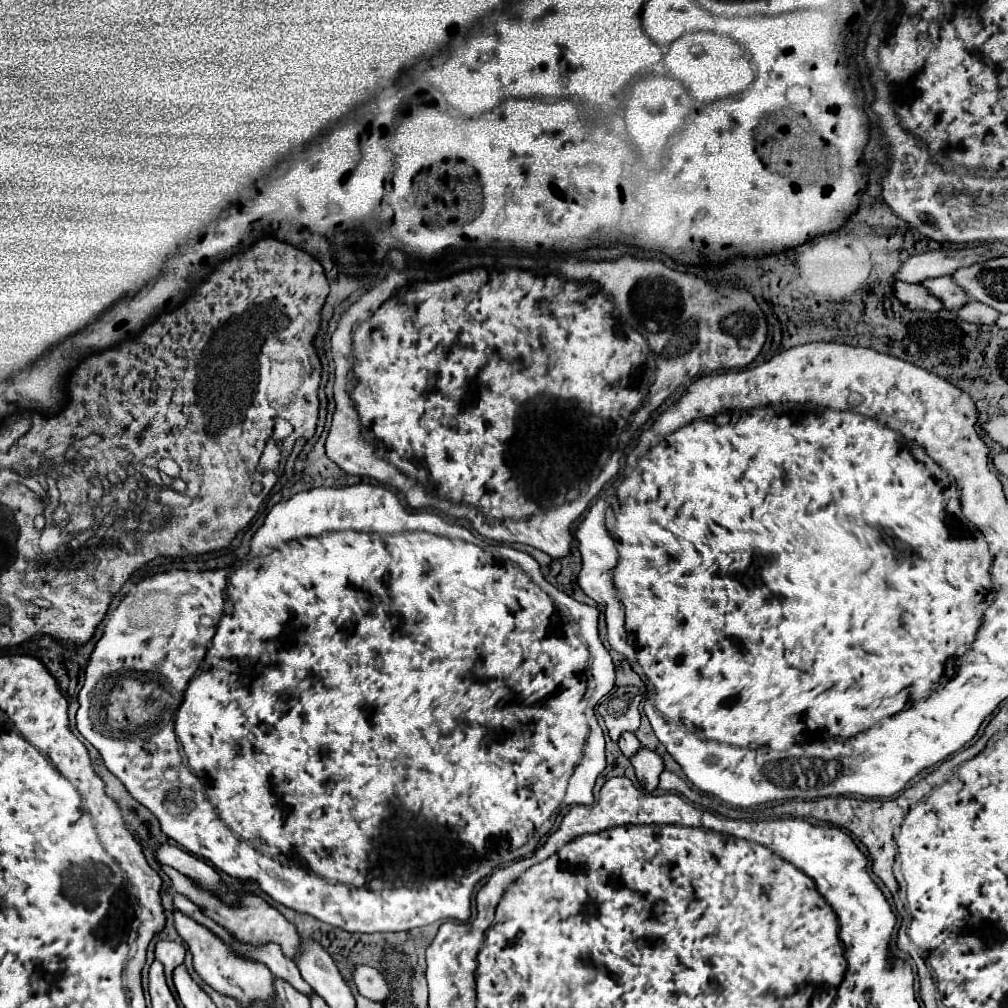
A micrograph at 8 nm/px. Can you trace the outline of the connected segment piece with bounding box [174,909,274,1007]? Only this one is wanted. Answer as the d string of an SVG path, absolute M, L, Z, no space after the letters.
M174 909L174 923L176 923L176 931L180 933L180 937L188 943L188 949L192 951L192 961L194 961L196 973L210 987L214 987L216 991L220 991L224 995L238 999L242 1003L242 1007L248 1007L248 1003L252 999L262 999L262 1001L272 999L272 995L274 995L272 973L268 971L268 967L264 967L264 963L252 963L250 959L238 955L230 945L220 941L218 935L212 935L212 931L200 927L200 923L196 923L194 919L188 919L182 911Z

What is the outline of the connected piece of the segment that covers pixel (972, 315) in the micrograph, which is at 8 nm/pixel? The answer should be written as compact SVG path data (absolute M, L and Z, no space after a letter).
M970 299L964 307L960 307L960 311L956 311L956 315L962 321L968 321L968 323L986 323L986 325L992 325L996 321L996 317L998 317L998 311L994 311L992 307L986 307L980 301Z

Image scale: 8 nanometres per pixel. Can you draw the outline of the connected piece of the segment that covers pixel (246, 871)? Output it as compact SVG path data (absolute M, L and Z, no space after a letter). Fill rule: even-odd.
M358 483L352 485L352 487L342 487L342 489L310 489L310 491L296 493L296 495L290 497L288 501L282 501L282 503L278 503L278 505L272 507L272 511L268 513L264 525L262 525L262 527L254 533L254 537L252 537L251 549L249 556L247 557L250 561L248 561L244 567L238 568L230 575L228 589L226 589L226 569L214 569L214 571L184 571L184 569L172 569L172 571L156 573L156 575L152 575L152 577L148 577L148 579L142 579L142 581L140 581L140 583L138 583L138 585L120 601L118 609L112 613L110 621L108 621L106 627L104 627L104 633L102 633L100 641L96 643L96 647L94 647L94 651L92 651L92 655L90 655L90 663L88 663L88 669L86 669L86 671L88 671L88 673L86 673L86 681L90 681L90 683L84 683L84 687L82 687L80 695L78 695L80 709L78 709L78 713L76 713L76 727L78 727L80 735L82 735L84 739L88 739L88 741L100 751L100 755L102 755L102 759L104 759L104 765L108 767L110 773L114 773L114 775L124 783L124 787L128 789L128 793L130 793L136 801L140 801L144 807L148 807L148 809L158 817L158 821L160 821L160 825L162 825L162 831L164 831L168 837L172 837L180 847L184 847L184 849L190 851L192 855L210 861L216 869L228 873L230 877L244 879L244 881L250 879L250 881L258 883L260 889L262 889L264 893L268 893L274 901L278 901L278 903L282 903L282 905L286 905L286 907L290 907L290 909L296 909L296 911L300 911L300 913L308 913L308 915L320 919L322 923L328 923L328 925L332 925L332 927L340 927L340 929L350 931L350 933L408 931L408 929L414 929L414 927L430 925L430 923L440 921L440 919L468 921L468 919L470 919L470 907L472 907L470 897L472 897L474 885L476 885L484 875L490 875L490 873L494 871L494 867L498 867L498 865L504 863L504 861L514 861L514 859L518 859L518 857L530 855L530 853L538 847L541 837L550 832L554 825L556 815L562 807L569 805L592 805L592 803L594 803L594 795L592 795L592 787L594 787L594 785L592 785L592 783L594 783L594 779L598 779L598 775L600 775L600 773L604 771L604 767L606 767L606 759L604 759L604 735L602 735L602 729L600 729L600 725L596 718L595 706L596 704L599 704L600 700L606 696L606 693L609 693L614 687L614 665L612 665L612 657L608 655L608 651L606 651L606 647L602 645L600 635L598 635L598 609L596 609L596 607L590 607L590 605L586 605L586 603L580 603L580 601L572 599L570 595L566 595L564 591L560 591L560 589L556 589L554 585L550 585L550 583L544 579L544 575L542 575L540 565L536 563L536 559L530 557L528 553L518 551L518 549L512 549L512 547L508 545L487 543L486 541L487 540L478 536L474 536L468 529L460 527L454 520L444 519L443 517L440 517L440 515L428 513L428 511L410 511L410 509L406 509L390 489L384 489L384 487L380 487L378 484ZM568 613L572 615L572 621L580 627L580 635L576 635L576 631L574 631L574 627L572 627L572 621L570 621ZM122 669L160 673L162 677L166 677L166 679L170 681L170 685L174 687L174 691L176 691L178 695L182 695L184 689L186 689L186 685L188 685L188 689L186 689L186 693L184 693L184 701L182 701L182 705L180 705L178 711L176 711L176 733L174 733L174 731L168 731L168 727L174 727L174 721L172 721L172 723L166 723L166 725L164 725L158 733L154 733L150 739L122 739L120 735L116 735L116 737L114 737L114 735L112 735L112 737L104 735L104 733L92 723L90 711L88 711L88 709L90 709L90 691L92 691L92 687L94 687L104 675L116 673L116 671L122 671ZM490 733L492 733L492 741L486 743L486 735L490 735ZM176 735L178 735L178 739L180 739L180 743L182 743L182 747L184 747L184 753L186 753L186 757L188 757L190 767L192 767L194 771L202 771L202 777L206 779L206 787L208 787L206 793L204 793L204 789L192 789L192 787L188 787L188 783L192 785L192 777L186 777L186 775L182 777L182 775L178 775L178 779L174 779L174 781L172 781L172 779L170 779L170 781L166 779L166 771L168 771L168 769L180 767L180 765L182 765L180 743L178 743ZM226 825L228 825L240 839L244 839L246 843L240 841ZM248 843L252 843L256 849L274 851L274 853L280 854L276 858L268 857L268 855L264 855L264 853L258 853L258 851L256 851L252 845L248 845ZM298 861L300 861L308 871L304 871L304 869L300 869L300 867L288 867L288 865L294 865L294 863L298 863Z

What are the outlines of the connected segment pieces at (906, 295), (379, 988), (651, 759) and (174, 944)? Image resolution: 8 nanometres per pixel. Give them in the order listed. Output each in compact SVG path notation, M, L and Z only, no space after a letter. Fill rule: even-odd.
M896 281L894 283L894 297L908 309L924 309L924 311L940 311L942 309L942 303L930 295L928 289L920 287L918 283L916 285L910 285L910 283L904 283L904 281Z
M368 965L354 967L352 981L358 987L358 993L372 999L372 1001L382 1001L388 997L388 985L386 985L384 977L380 975L380 971L376 971Z
M640 747L638 753L630 759L630 763L636 771L636 777L638 777L640 785L646 791L654 791L658 787L658 777L664 771L662 757L658 753L646 749L646 747Z
M162 939L156 943L154 947L154 953L156 953L156 959L162 961L164 965L164 971L166 971L166 979L172 977L172 971L184 961L184 945L178 943L178 941L172 941L172 939Z

